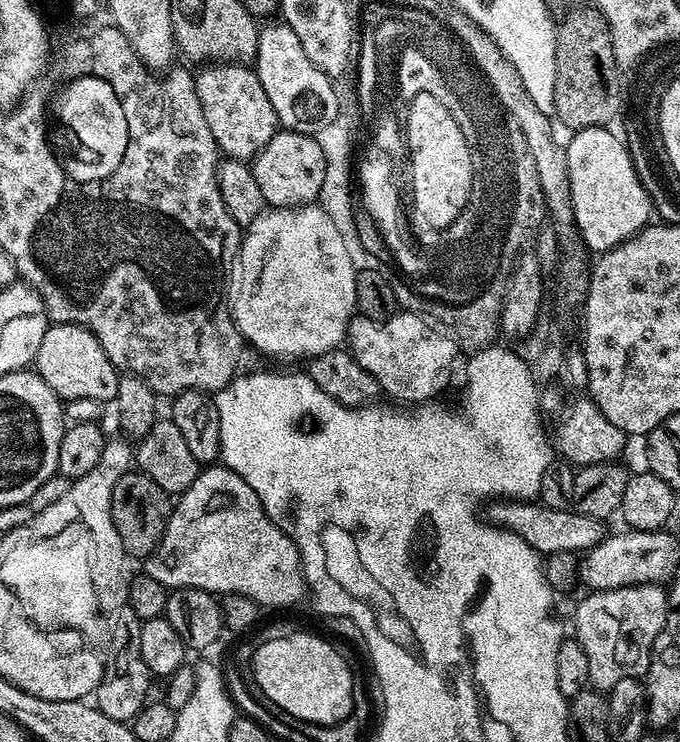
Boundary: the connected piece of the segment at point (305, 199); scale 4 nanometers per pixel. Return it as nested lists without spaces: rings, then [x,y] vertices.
[[[278,130],[256,153],[250,167],[258,190],[262,190],[265,205],[273,208],[298,208],[301,204],[313,203],[322,188],[322,148],[317,137],[307,132]]]

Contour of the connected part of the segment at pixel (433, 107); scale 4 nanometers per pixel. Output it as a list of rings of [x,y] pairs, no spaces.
[[[420,93],[416,97],[409,99],[406,106],[408,106],[408,128],[406,124],[406,152],[410,157],[410,173],[412,172],[412,186],[416,189],[414,193],[414,200],[420,204],[420,213],[427,219],[427,221],[437,224],[439,226],[446,226],[448,221],[453,221],[458,218],[461,208],[464,204],[464,197],[467,195],[467,166],[468,166],[468,152],[462,150],[462,142],[460,141],[460,132],[452,125],[452,116],[450,110],[446,106],[442,106],[442,102],[438,102],[438,98],[434,98],[434,94]]]

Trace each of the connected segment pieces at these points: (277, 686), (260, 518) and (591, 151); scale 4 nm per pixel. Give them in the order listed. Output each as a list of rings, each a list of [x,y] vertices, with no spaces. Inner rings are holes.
[[[292,632],[289,636],[276,636],[273,640],[258,645],[252,656],[252,676],[256,679],[261,694],[274,707],[281,708],[284,716],[302,718],[315,724],[337,724],[353,715],[352,668],[330,641],[323,640],[312,632]]]
[[[227,466],[205,467],[190,487],[179,493],[158,546],[143,564],[143,575],[162,582],[169,590],[197,588],[213,594],[245,596],[265,609],[288,608],[306,596],[304,571],[294,542],[269,518],[262,502],[258,502],[258,494]]]
[[[611,127],[577,128],[571,133],[572,141],[566,144],[568,165],[570,166],[570,194],[574,202],[574,218],[576,230],[582,244],[592,251],[592,254],[608,252],[617,248],[631,236],[641,232],[649,223],[648,215],[652,212],[652,200],[640,181],[641,173],[632,161],[629,145],[624,144],[612,133]]]

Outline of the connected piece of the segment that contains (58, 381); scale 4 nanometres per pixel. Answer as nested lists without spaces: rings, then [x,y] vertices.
[[[77,323],[52,324],[46,328],[34,361],[34,371],[64,402],[78,398],[94,398],[101,402],[115,401],[121,377],[110,358],[106,358],[106,352],[102,350],[95,334]]]

